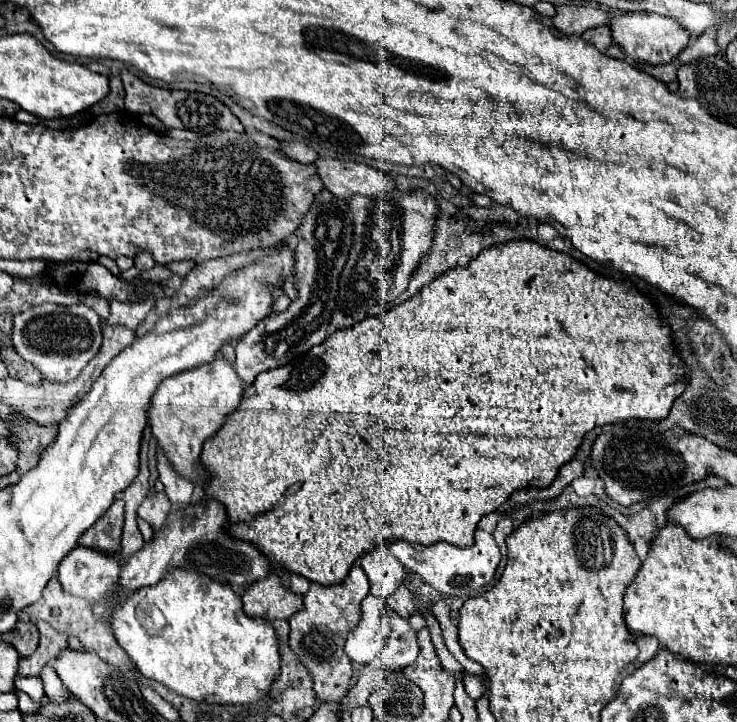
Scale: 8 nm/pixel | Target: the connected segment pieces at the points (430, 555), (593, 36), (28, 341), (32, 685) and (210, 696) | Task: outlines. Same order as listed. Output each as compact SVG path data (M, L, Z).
M476 530L476 542L470 548L456 548L450 544L440 546L412 546L404 542L396 542L390 546L390 552L402 562L404 568L408 568L412 574L416 574L424 584L432 586L440 594L448 596L460 596L470 598L478 594L484 586L488 586L494 580L496 568L500 564L500 548L492 534L484 530Z
M600 26L600 28L592 28L590 32L584 32L584 34L582 34L582 40L590 42L592 46L596 46L600 52L606 52L606 48L608 48L610 44L614 44L612 32L610 32L608 26Z
M40 304L28 312L14 316L12 328L12 346L14 350L38 368L48 382L66 384L74 380L82 368L96 356L102 344L102 328L98 314L84 306L58 306L58 304Z
M16 676L14 680L15 688L25 692L34 702L40 702L44 698L44 682L38 676Z
M172 570L156 586L144 588L140 592L134 592L126 600L122 600L122 604L114 610L114 616L112 616L112 632L114 632L116 640L118 640L118 644L128 652L128 656L132 658L132 662L138 666L138 670L146 678L156 680L162 686L174 690L176 694L186 696L186 698L192 698L192 700L198 700L198 702L208 702L208 704L256 704L258 700L262 700L262 698L266 698L270 694L272 684L280 676L280 650L278 650L280 646L278 646L278 638L276 638L276 632L270 626L270 622L262 622L262 620L248 618L244 614L242 600L234 594L234 590L228 584L214 582L212 578L208 578L208 576L200 574L200 572L192 572L192 570Z

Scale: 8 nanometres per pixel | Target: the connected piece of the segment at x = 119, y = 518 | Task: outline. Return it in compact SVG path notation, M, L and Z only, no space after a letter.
M114 500L112 506L104 514L104 524L96 522L90 526L78 540L78 546L86 546L92 550L100 550L106 554L120 552L120 538L122 538L122 524L124 524L124 502Z

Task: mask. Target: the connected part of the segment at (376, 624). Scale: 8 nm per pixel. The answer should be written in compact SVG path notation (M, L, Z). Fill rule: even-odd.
M368 594L362 602L360 626L346 640L346 654L356 664L370 664L388 642L386 606L380 598Z

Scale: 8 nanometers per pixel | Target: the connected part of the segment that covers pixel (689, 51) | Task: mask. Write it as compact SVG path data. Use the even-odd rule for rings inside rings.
M708 32L708 36L700 36L700 38L694 38L692 44L684 50L684 54L678 56L678 62L680 66L686 66L686 64L692 64L694 60L698 60L700 56L710 56L710 54L718 54L718 46L716 46L716 34L714 32Z

